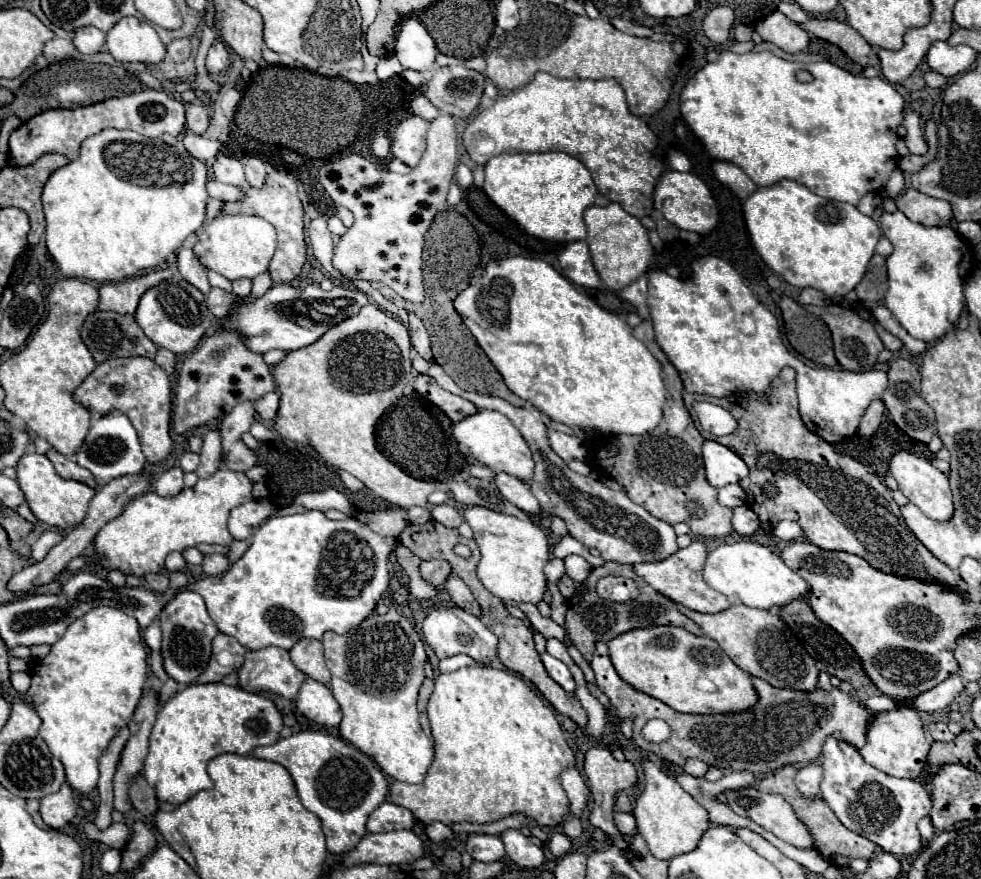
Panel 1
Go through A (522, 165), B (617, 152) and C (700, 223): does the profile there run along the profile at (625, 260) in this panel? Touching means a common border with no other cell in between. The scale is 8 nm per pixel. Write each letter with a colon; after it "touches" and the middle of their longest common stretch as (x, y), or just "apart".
A: touches (584, 221)
B: touches (624, 209)
C: apart

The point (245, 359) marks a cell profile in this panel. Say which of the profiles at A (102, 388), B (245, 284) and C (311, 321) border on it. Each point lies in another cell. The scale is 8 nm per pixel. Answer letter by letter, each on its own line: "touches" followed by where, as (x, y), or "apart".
A: touches (171, 406)
B: apart
C: touches (242, 340)

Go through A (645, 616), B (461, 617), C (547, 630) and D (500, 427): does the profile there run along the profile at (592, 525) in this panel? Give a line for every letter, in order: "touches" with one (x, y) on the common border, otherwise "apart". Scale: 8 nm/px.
A: touches (618, 563)
B: apart
C: apart
D: touches (520, 433)

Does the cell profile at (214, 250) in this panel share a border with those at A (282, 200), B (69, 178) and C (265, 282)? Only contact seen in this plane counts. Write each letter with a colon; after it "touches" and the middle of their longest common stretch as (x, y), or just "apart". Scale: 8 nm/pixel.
A: touches (267, 222)
B: touches (199, 229)
C: touches (259, 273)

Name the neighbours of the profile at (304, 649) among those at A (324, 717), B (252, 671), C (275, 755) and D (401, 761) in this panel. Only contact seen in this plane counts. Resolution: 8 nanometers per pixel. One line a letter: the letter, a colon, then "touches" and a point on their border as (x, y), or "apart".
A: touches (318, 680)
B: touches (296, 665)
C: apart
D: touches (325, 661)

